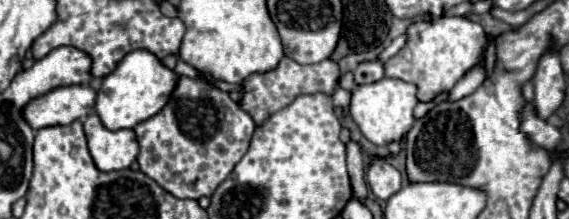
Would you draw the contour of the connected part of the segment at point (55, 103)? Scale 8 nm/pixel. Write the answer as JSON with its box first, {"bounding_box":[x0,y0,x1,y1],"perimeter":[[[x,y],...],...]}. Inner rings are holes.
{"bounding_box":[24,84,96,130],"perimeter":[[[80,84],[54,88],[24,106],[24,120],[32,126],[32,130],[70,124],[74,120],[84,120],[92,112],[94,100],[96,90],[92,86]]]}

